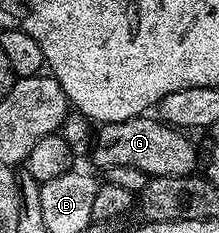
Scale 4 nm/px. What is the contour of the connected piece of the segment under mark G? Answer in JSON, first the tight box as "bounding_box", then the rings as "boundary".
{"bounding_box":[90,117,199,178],"boundary":[[[133,117],[125,122],[102,125],[90,141],[91,160],[100,170],[113,166],[137,166],[145,170],[148,178],[153,176],[189,176],[199,164],[199,152],[191,145],[190,135],[178,128],[151,117]]]}

